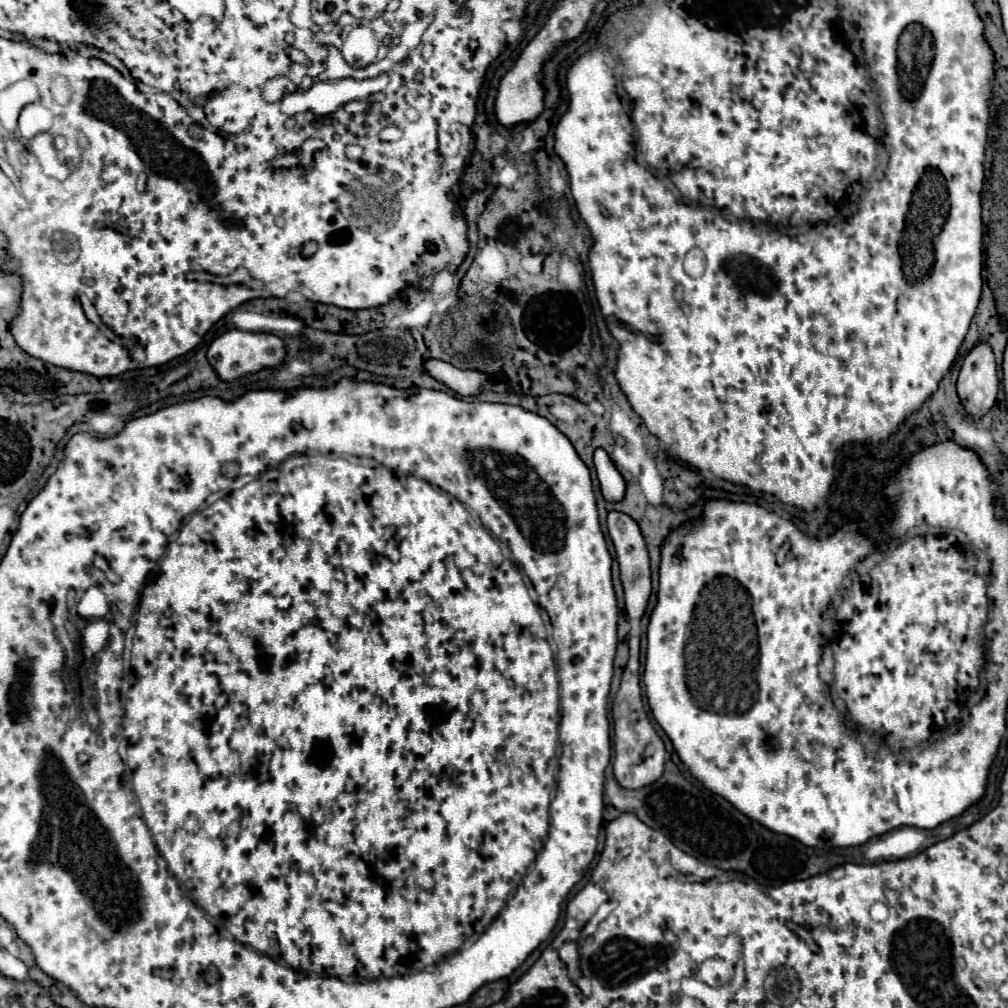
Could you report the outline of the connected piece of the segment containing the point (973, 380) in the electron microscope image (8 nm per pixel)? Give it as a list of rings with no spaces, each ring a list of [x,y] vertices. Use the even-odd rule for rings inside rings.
[[[986,342],[974,344],[958,374],[958,396],[970,416],[984,416],[996,402],[998,374],[994,352]]]

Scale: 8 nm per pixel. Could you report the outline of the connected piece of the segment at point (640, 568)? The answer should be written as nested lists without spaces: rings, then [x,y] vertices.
[[[610,512],[608,514],[608,534],[610,534],[610,540],[614,544],[618,564],[620,564],[620,580],[624,584],[628,618],[642,618],[646,604],[648,604],[648,598],[650,598],[650,592],[652,592],[652,584],[650,584],[648,550],[646,550],[644,538],[640,534],[640,528],[630,516],[626,516],[622,512]]]

